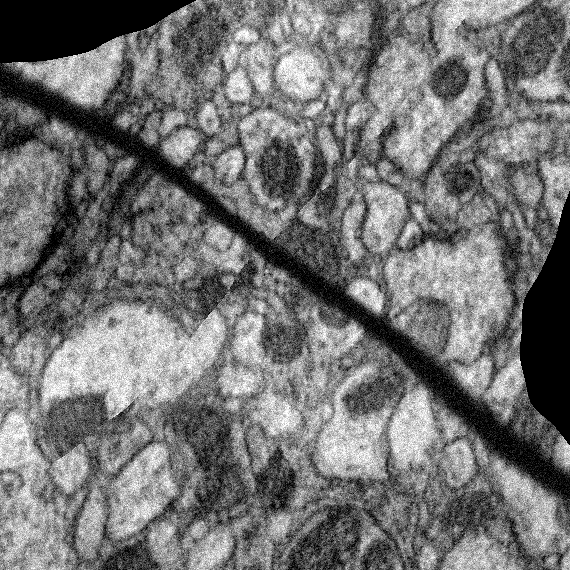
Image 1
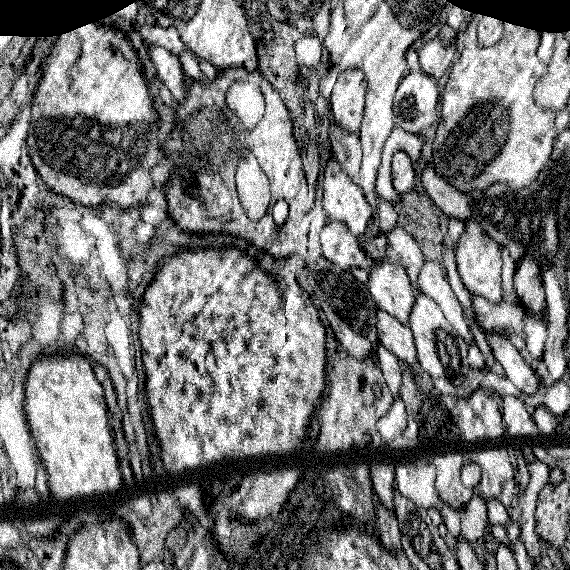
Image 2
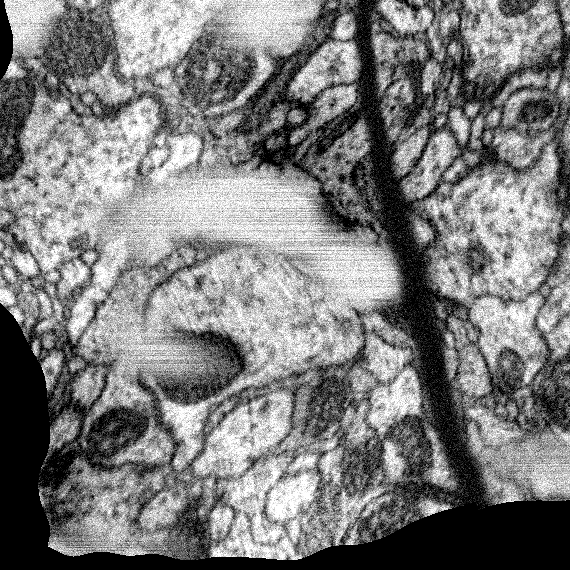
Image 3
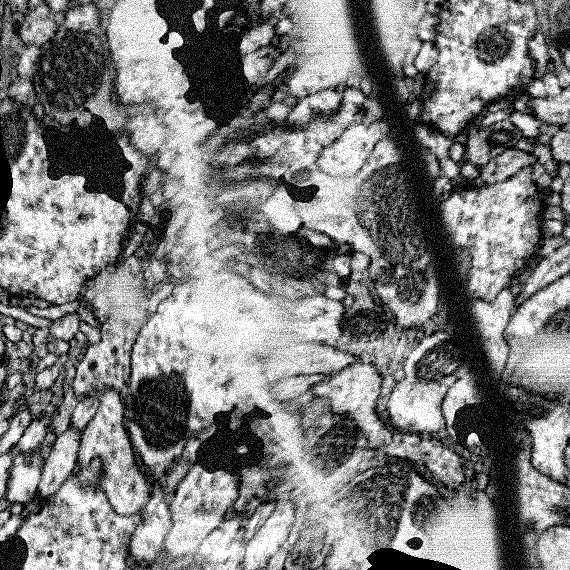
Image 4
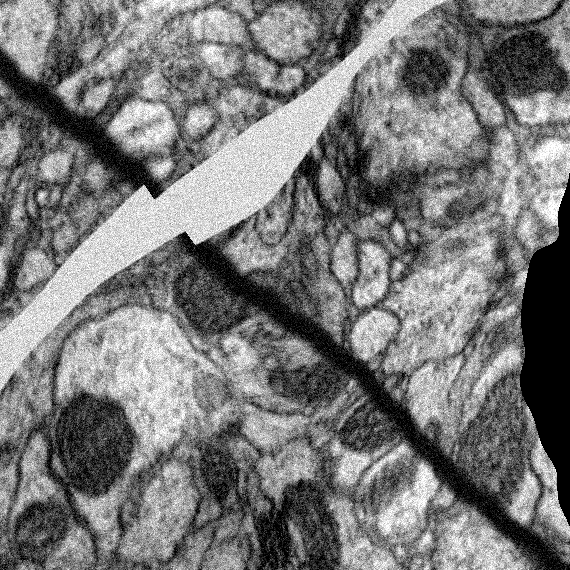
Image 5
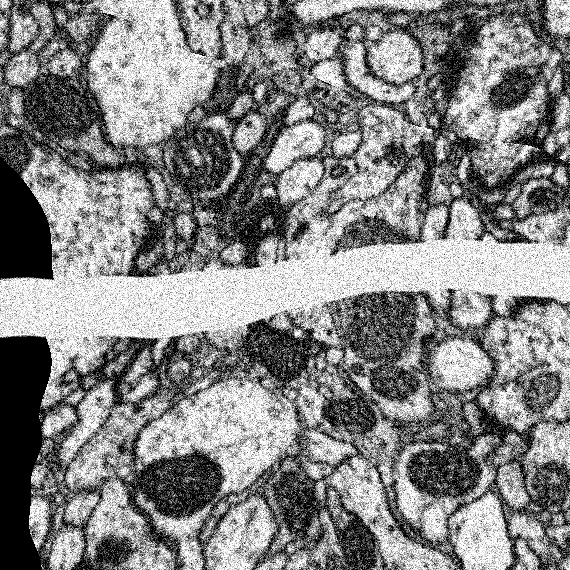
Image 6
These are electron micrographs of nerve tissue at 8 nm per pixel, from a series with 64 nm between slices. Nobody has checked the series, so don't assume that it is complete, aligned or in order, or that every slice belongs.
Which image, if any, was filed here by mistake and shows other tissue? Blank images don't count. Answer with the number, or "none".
2

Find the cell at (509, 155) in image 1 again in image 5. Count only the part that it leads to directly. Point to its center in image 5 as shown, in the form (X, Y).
(555, 161)

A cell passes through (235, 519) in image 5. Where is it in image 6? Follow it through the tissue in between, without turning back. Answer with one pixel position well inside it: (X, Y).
(300, 561)

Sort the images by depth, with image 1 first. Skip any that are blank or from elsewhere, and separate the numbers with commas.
1, 4, 6, 3, 5

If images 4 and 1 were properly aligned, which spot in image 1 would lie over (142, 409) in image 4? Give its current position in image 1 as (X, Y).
(54, 427)

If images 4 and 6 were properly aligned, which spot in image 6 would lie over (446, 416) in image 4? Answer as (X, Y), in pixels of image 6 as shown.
(454, 534)

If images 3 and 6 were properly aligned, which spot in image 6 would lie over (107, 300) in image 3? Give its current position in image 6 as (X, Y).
(93, 438)

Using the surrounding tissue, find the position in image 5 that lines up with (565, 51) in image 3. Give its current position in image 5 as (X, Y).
(487, 147)

